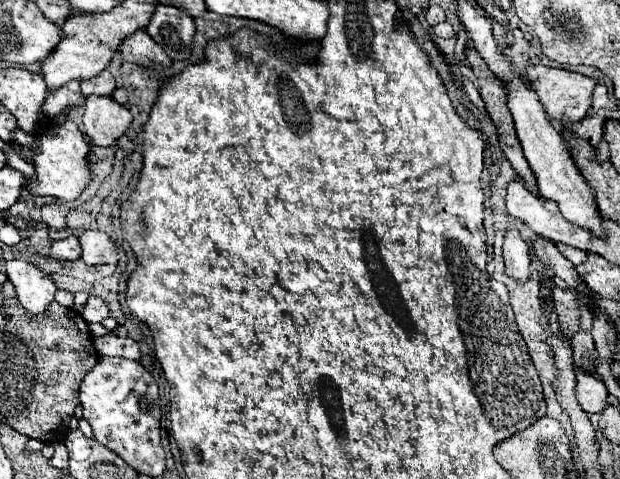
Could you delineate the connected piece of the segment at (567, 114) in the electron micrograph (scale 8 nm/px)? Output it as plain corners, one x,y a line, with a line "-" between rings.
527,66
527,82
535,92
539,94
541,104
545,106
545,112
549,120
555,126
563,124
575,124
579,122
587,110
591,108
591,94
595,88
595,80
577,72
569,72
563,68
549,68
549,66

